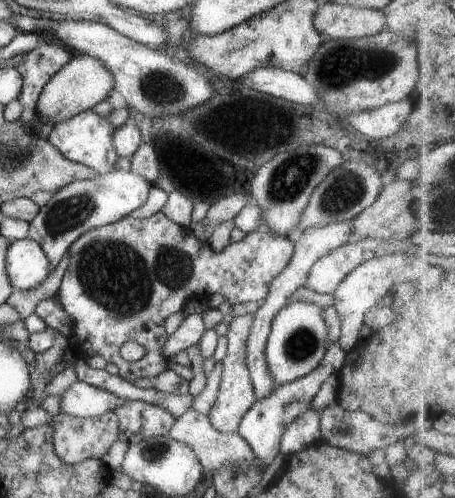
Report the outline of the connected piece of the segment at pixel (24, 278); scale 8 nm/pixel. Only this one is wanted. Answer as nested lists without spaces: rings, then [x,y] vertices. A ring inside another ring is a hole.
[[[16,239],[4,253],[8,282],[16,290],[35,289],[50,276],[49,262],[41,246],[30,239]]]

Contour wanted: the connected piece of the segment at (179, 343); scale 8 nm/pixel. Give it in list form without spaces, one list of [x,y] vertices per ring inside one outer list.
[[[190,313],[185,315],[179,327],[168,336],[168,340],[162,349],[165,357],[171,357],[177,352],[183,355],[190,346],[197,345],[203,336],[205,326],[199,313]]]

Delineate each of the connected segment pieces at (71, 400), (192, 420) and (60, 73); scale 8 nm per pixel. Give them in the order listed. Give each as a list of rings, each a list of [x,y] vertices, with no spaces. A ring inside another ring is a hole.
[[[78,379],[65,384],[59,396],[59,413],[88,418],[111,411],[122,404],[121,398]]]
[[[191,408],[174,420],[166,436],[172,440],[187,444],[193,450],[195,457],[204,469],[203,472],[211,471],[213,474],[213,471],[217,471],[222,467],[235,471],[240,467],[249,467],[254,462],[251,448],[235,431],[233,433],[215,431],[210,426],[207,415],[193,411]]]
[[[84,53],[74,54],[43,86],[37,100],[36,112],[48,119],[53,126],[58,121],[73,117],[103,101],[113,86],[112,73],[101,61]]]

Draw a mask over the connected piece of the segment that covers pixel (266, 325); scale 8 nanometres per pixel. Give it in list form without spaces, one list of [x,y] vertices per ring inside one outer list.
[[[351,219],[334,221],[321,226],[309,226],[300,234],[292,237],[294,252],[292,253],[291,259],[287,266],[281,270],[277,278],[271,282],[268,296],[259,303],[259,308],[257,308],[257,311],[252,316],[252,324],[246,339],[246,368],[250,375],[255,401],[269,397],[269,394],[272,394],[275,388],[279,386],[273,381],[264,358],[264,346],[275,314],[277,314],[283,306],[288,304],[289,298],[291,298],[290,295],[296,289],[305,286],[304,283],[308,271],[318,259],[321,259],[324,255],[327,255],[339,246],[346,244],[346,241],[351,235],[352,225],[353,222]]]

